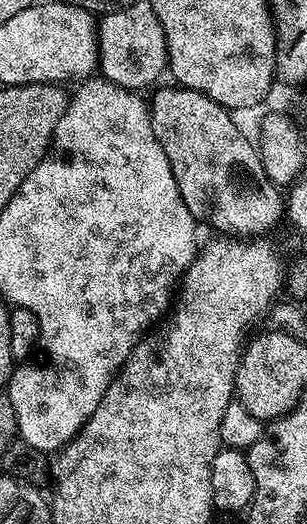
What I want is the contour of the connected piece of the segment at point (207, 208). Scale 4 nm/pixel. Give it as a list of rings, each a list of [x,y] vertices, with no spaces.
[[[173,86],[174,88],[159,87],[154,97],[149,97],[148,107],[150,110],[150,121],[152,122],[152,130],[156,134],[156,138],[160,142],[160,146],[164,146],[164,154],[168,154],[168,166],[172,166],[172,178],[176,178],[176,186],[180,190],[180,198],[184,198],[184,206],[188,206],[188,210],[193,214],[195,221],[202,220],[227,220],[230,224],[242,224],[243,233],[246,234],[266,234],[269,228],[274,228],[278,224],[278,215],[281,217],[284,212],[284,198],[282,194],[278,194],[279,189],[266,176],[266,171],[262,165],[262,158],[259,149],[238,129],[238,124],[233,120],[231,113],[222,105],[215,102],[212,98],[208,98],[202,92],[197,92],[191,88],[183,88],[181,86]]]

